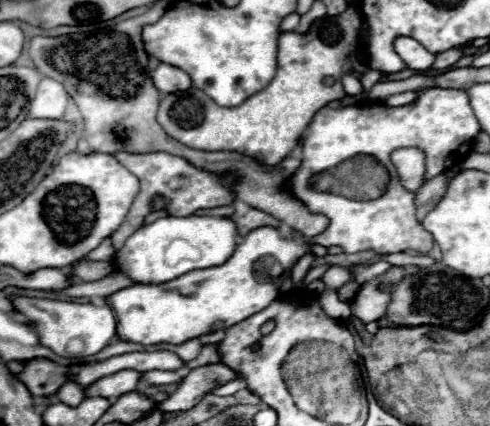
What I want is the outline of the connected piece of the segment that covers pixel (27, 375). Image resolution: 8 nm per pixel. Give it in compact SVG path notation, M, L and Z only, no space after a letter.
M38 358L28 360L24 364L24 370L16 376L26 384L32 396L52 396L60 390L62 384L70 380L70 376L74 376L74 372L76 370L72 366L60 366L52 360Z

